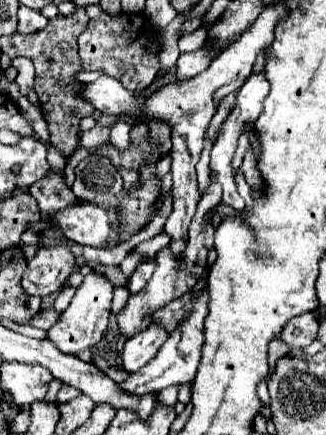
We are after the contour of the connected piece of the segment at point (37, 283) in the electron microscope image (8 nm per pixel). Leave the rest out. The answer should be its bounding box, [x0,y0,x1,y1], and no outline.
[22,244,74,296]

